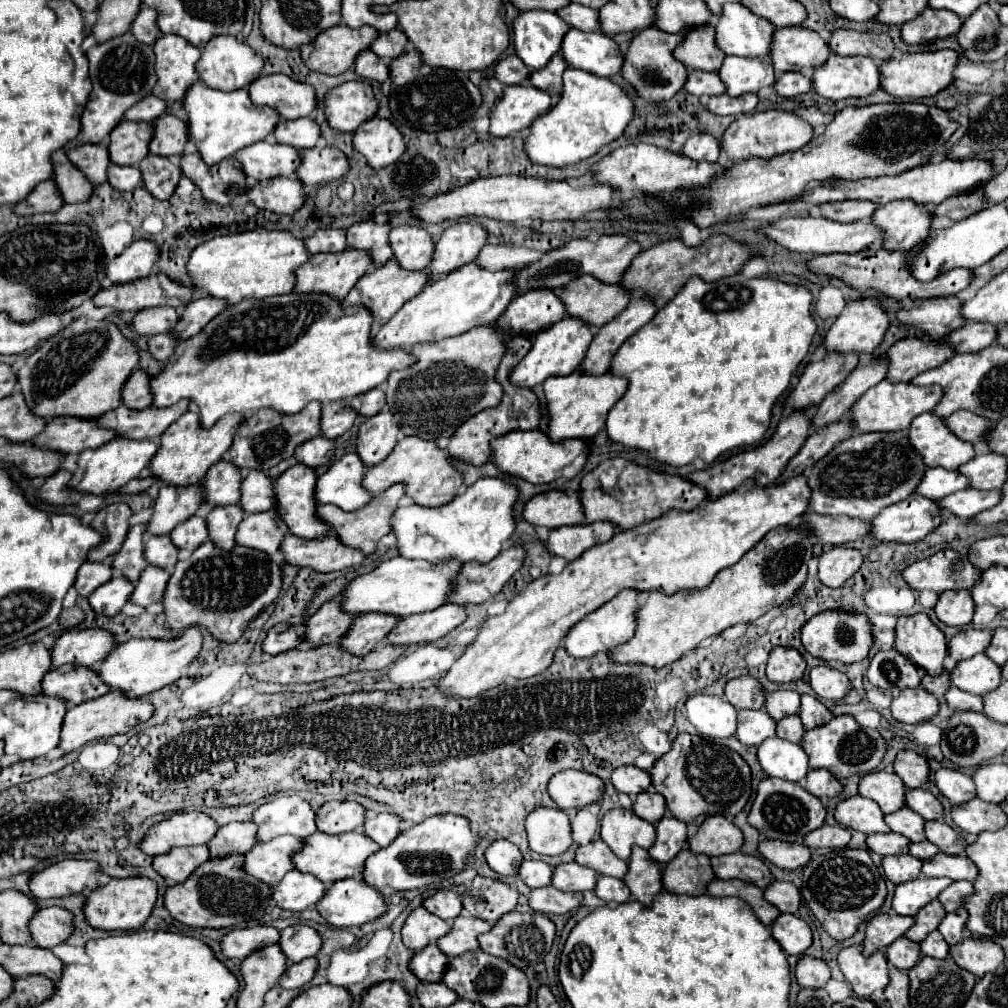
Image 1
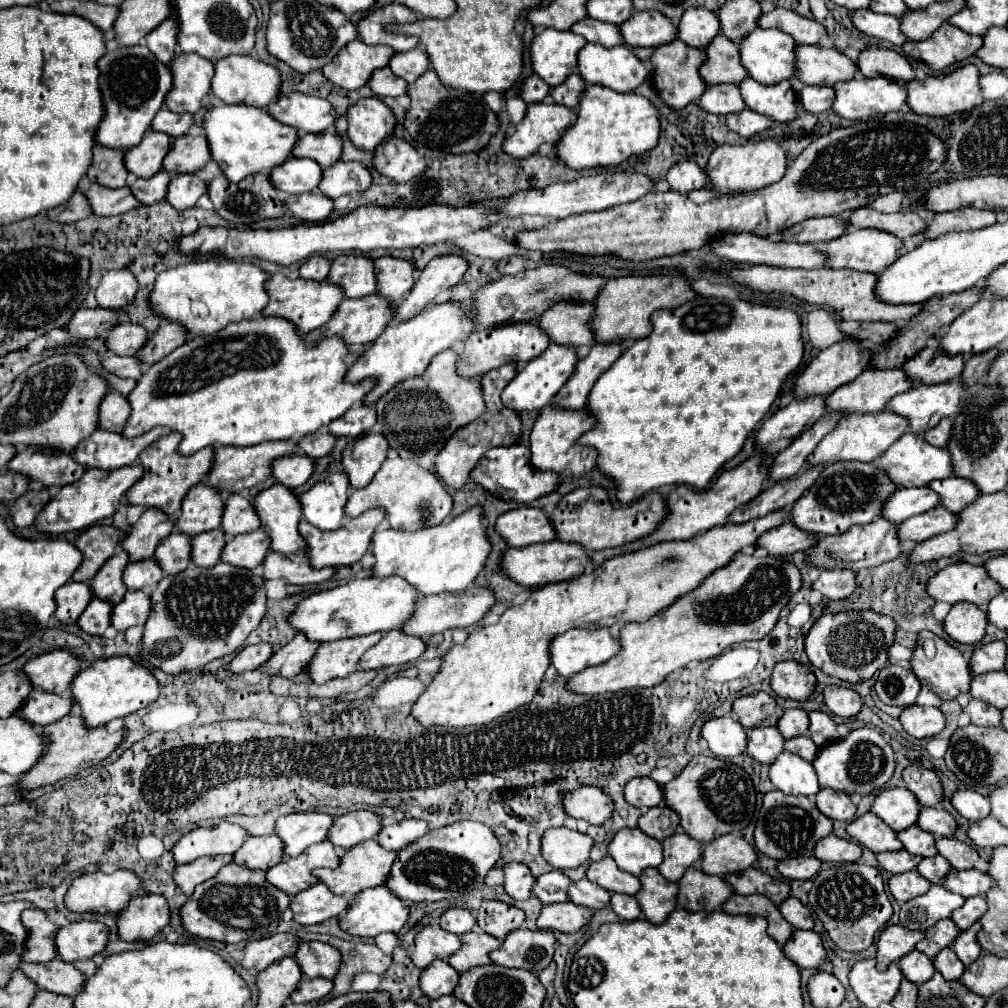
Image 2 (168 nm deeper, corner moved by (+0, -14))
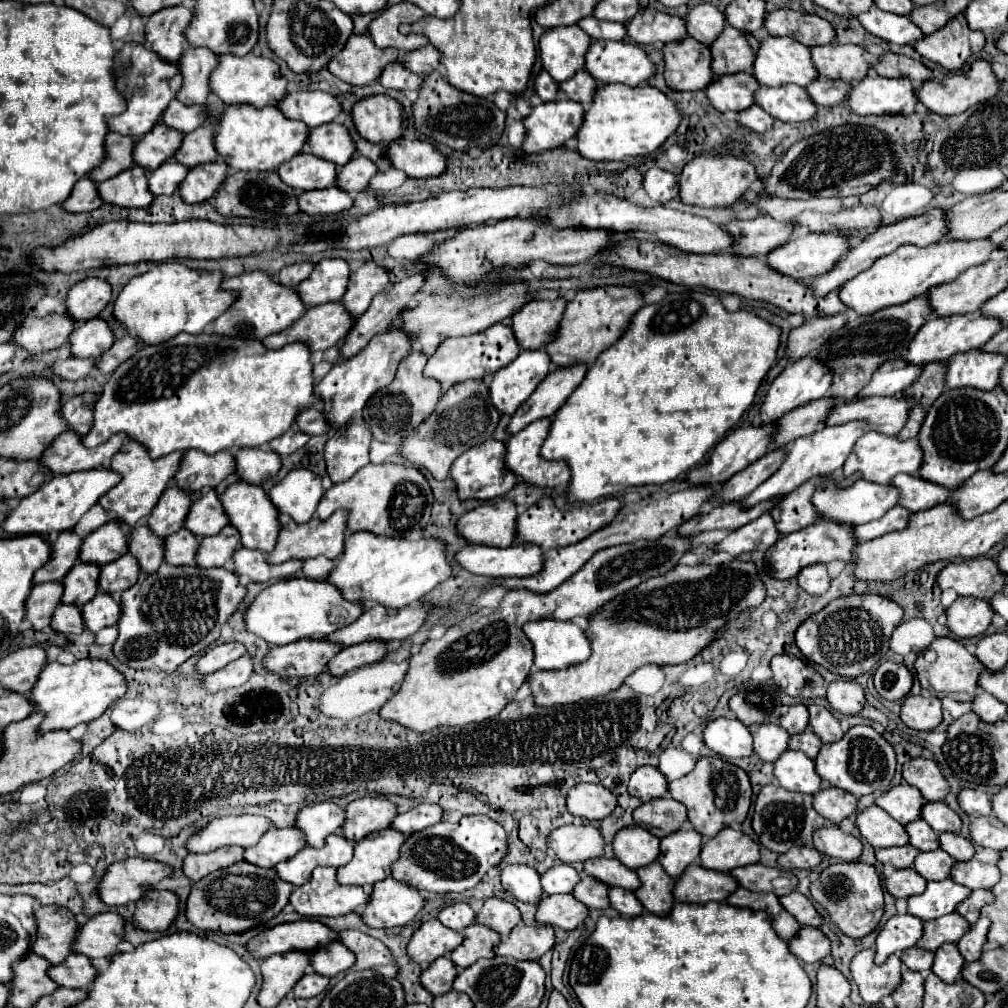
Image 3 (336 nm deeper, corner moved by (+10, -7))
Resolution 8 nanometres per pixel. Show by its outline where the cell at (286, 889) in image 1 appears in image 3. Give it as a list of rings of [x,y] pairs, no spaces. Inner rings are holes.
[[[317,867],[305,885],[293,889],[289,903],[301,917],[335,917],[361,909],[367,899],[363,887],[339,885],[333,867]]]

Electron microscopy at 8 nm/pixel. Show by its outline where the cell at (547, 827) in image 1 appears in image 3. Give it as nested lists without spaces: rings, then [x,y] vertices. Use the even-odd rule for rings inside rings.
[[[561,825],[549,833],[549,849],[555,851],[555,855],[563,863],[575,863],[575,861],[587,861],[593,857],[603,857],[603,837],[599,829],[591,825]]]

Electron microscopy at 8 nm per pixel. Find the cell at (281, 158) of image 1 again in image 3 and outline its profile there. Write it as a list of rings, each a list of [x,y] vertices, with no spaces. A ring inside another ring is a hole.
[[[299,153],[293,157],[293,161],[285,161],[277,175],[285,185],[299,189],[299,191],[311,191],[311,189],[325,189],[329,185],[335,185],[337,177],[337,165],[325,159],[319,159],[311,153]]]

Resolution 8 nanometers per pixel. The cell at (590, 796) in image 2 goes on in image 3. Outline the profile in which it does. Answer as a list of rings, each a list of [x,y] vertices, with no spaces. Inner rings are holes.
[[[579,783],[567,793],[567,809],[575,817],[583,819],[605,819],[615,809],[615,795],[603,785]]]

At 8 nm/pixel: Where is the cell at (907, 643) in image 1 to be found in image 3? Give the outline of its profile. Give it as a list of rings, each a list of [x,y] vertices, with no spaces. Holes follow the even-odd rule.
[[[937,637],[929,651],[935,653],[935,659],[925,667],[929,685],[937,693],[967,693],[973,699],[977,677],[985,667],[951,637]]]

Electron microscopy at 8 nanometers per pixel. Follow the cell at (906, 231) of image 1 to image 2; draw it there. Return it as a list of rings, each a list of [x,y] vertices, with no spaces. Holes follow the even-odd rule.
[[[855,228],[845,232],[843,236],[823,242],[817,246],[819,252],[825,256],[823,264],[825,268],[847,268],[847,270],[857,270],[857,272],[871,272],[871,274],[879,274],[883,272],[883,268],[887,268],[887,264],[893,264],[895,258],[899,258],[905,252],[903,240],[895,238],[889,232],[881,232],[881,230],[869,230],[869,228]]]

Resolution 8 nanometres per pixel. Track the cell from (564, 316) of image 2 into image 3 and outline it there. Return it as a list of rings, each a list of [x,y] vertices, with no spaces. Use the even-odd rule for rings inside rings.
[[[557,297],[557,299],[531,301],[521,311],[517,311],[513,315],[511,325],[513,325],[513,331],[515,331],[515,337],[517,337],[519,345],[523,349],[543,349],[545,345],[549,345],[549,341],[557,335],[557,329],[561,325],[561,317],[565,313],[565,305],[567,305],[567,301],[563,297]]]

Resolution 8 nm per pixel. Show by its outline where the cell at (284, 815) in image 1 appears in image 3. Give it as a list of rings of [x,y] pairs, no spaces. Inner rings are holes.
[[[325,801],[303,807],[295,817],[295,827],[303,831],[305,843],[309,847],[321,847],[323,839],[341,829],[345,821],[345,809]]]

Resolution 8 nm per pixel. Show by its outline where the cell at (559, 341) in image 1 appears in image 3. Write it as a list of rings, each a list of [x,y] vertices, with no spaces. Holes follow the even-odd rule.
[[[523,349],[515,361],[495,373],[489,387],[493,405],[501,413],[513,415],[515,409],[537,389],[541,379],[549,375],[551,367],[553,363],[549,361],[545,349]]]

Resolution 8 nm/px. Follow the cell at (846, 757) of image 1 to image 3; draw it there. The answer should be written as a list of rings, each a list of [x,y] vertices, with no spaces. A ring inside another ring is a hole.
[[[857,725],[851,727],[841,741],[823,745],[815,759],[815,767],[819,777],[829,785],[861,797],[875,791],[885,791],[889,787],[895,775],[895,751],[875,729]]]

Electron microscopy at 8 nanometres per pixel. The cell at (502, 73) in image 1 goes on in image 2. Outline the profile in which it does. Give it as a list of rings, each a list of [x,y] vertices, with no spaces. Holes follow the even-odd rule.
[[[533,74],[531,78],[525,80],[525,84],[521,88],[521,98],[529,104],[543,102],[549,98],[549,90],[551,90],[551,86],[545,80],[541,80],[537,74]]]

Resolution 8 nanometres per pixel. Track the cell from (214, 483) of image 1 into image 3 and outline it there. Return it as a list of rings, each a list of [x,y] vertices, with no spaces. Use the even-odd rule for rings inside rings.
[[[169,487],[163,491],[157,507],[149,515],[149,529],[159,537],[169,537],[185,527],[185,517],[191,509],[191,493]]]

